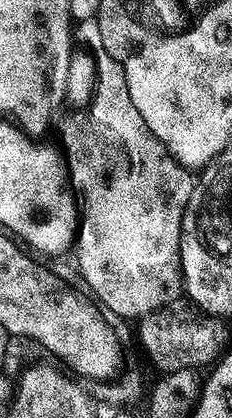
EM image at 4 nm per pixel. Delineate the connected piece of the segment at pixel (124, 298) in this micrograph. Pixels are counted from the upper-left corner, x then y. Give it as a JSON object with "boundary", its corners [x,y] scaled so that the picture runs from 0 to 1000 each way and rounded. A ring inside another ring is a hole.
{"boundary":[[[414,43],[345,48],[328,57],[323,84],[345,100],[353,93],[384,108],[379,120],[409,134],[418,156],[418,208],[375,249],[384,278],[302,309],[272,349],[302,440],[358,478],[358,512],[323,574],[332,639],[388,687],[379,694],[397,713],[474,756],[603,768],[668,739],[784,713],[780,541],[841,428],[819,402],[763,390],[703,337],[634,309],[634,289],[616,289],[599,261],[582,261],[582,249],[565,244],[530,156],[513,156],[513,146],[444,117],[444,79],[427,79]]]}

